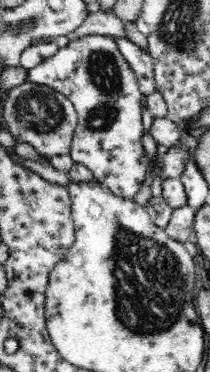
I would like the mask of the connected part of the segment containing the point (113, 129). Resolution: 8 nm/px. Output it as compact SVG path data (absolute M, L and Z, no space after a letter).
M98 34L69 41L66 46L59 47L51 58L46 58L35 68L28 70L28 80L54 88L73 103L77 111L77 127L71 138L69 154L73 162L89 168L94 174L95 182L115 195L132 199L145 182L151 160L147 158L141 143L144 129L141 121L141 100L144 94L140 91L135 73L117 49L117 43L111 37Z

